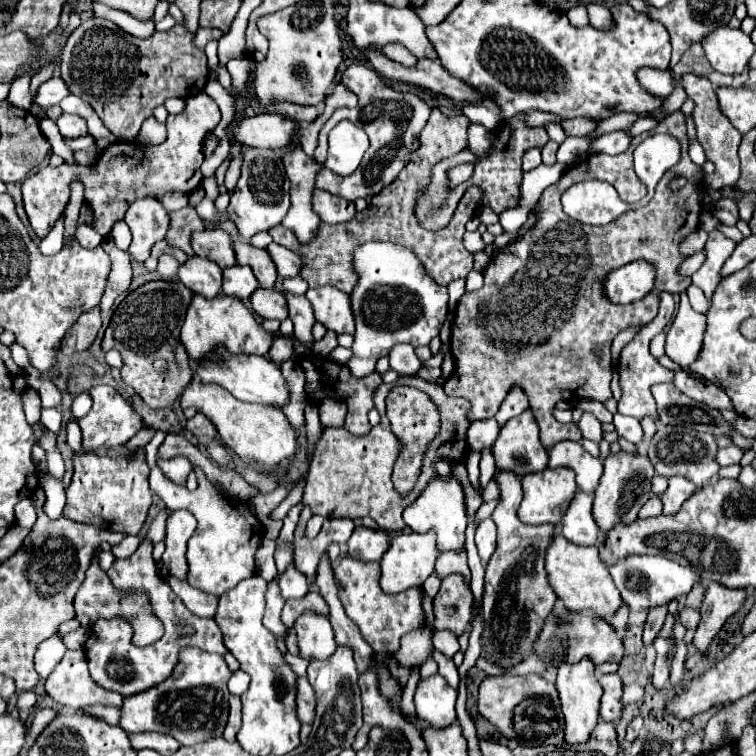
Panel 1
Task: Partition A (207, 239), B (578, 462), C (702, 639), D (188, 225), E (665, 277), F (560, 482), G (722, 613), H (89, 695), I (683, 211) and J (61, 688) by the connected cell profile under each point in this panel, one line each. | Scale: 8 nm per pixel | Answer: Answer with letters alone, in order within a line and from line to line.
A
B
C G
D
E I
F
H J

